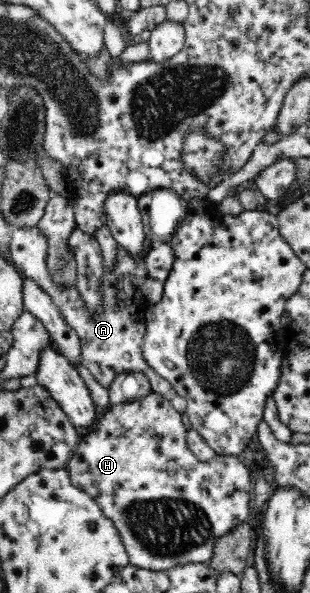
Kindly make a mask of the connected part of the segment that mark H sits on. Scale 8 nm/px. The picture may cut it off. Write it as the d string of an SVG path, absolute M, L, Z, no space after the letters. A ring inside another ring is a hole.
M154 391L149 396L133 402L112 404L98 424L95 425L94 429L78 442L74 453L67 462L67 467L70 470L71 481L93 496L99 503L99 506L101 506L101 509L103 509L103 513L115 523L115 527L121 533L121 538L123 543L125 543L130 564L133 566L159 572L171 570L171 568L175 567L185 567L191 563L209 564L213 559L217 541L221 537L231 534L240 525L247 524L249 498L251 498L251 494L249 494L251 492L251 473L247 466L238 457L233 455L224 457L216 454L209 460L200 461L186 443L186 430L181 422L181 413L175 410L166 398L163 398L163 396Z

